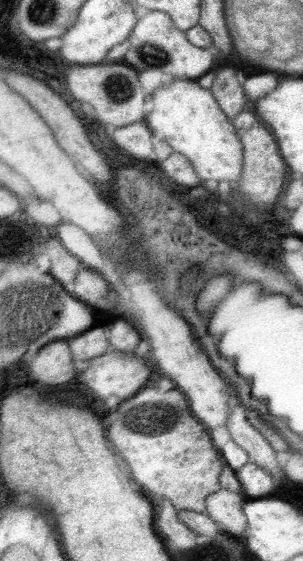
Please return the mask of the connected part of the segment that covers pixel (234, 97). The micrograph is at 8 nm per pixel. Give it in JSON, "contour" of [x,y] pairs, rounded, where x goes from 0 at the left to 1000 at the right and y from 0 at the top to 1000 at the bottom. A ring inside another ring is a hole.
{"contour":[[[733,121],[706,132],[706,146],[693,153],[693,164],[713,175],[719,193],[733,196],[733,203],[752,214],[772,214],[799,196],[812,196],[825,189],[792,146],[785,146],[785,132],[772,132],[785,125],[772,121]]]}

